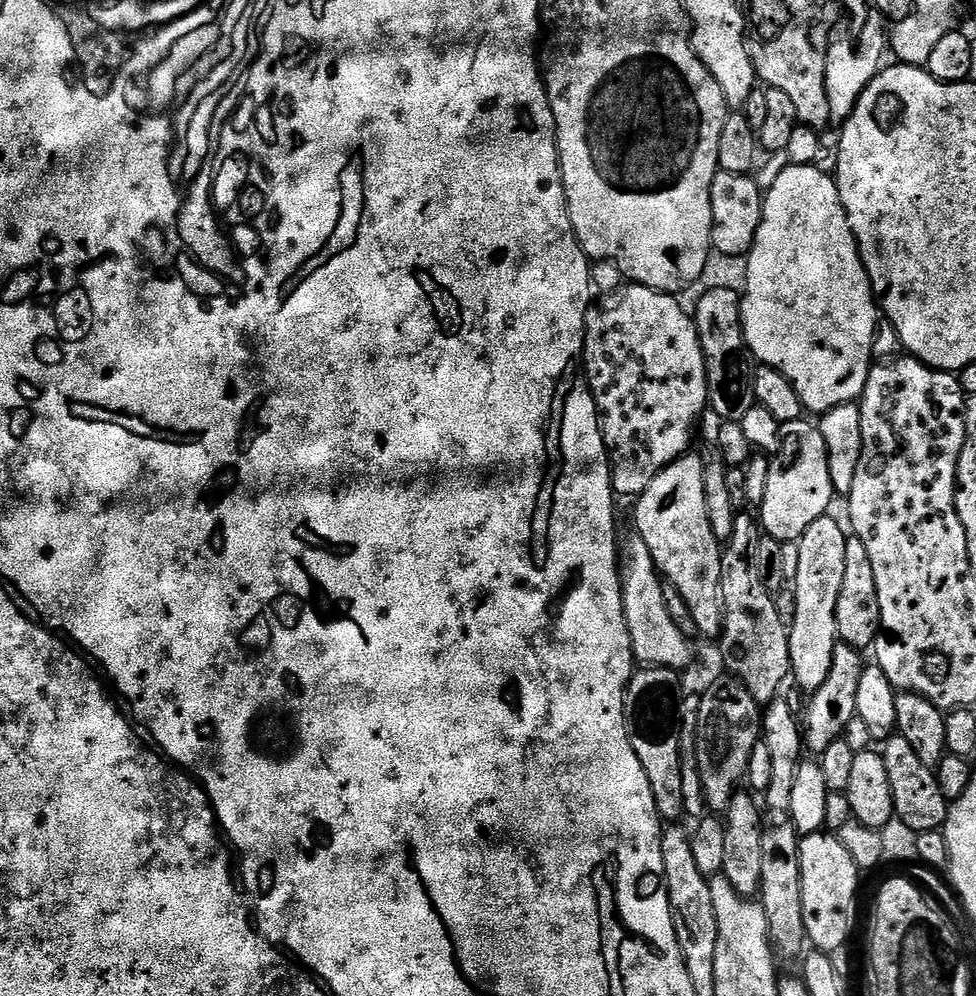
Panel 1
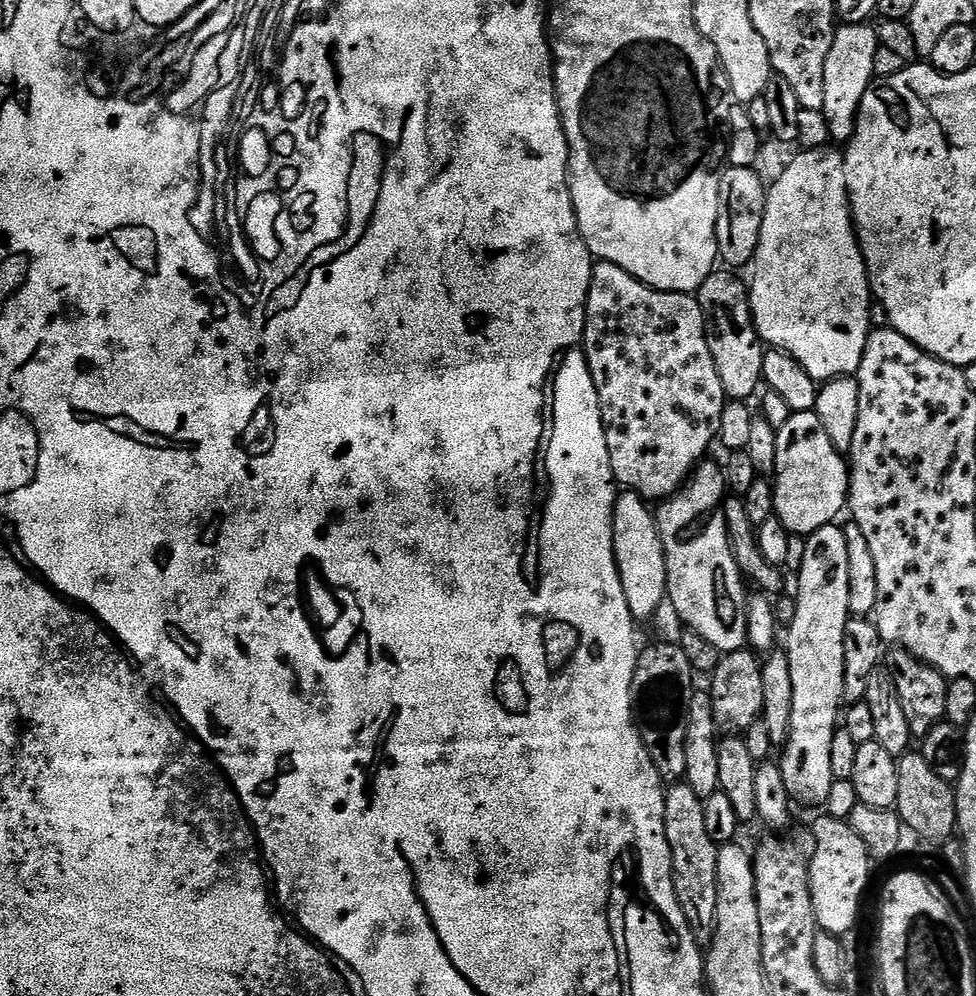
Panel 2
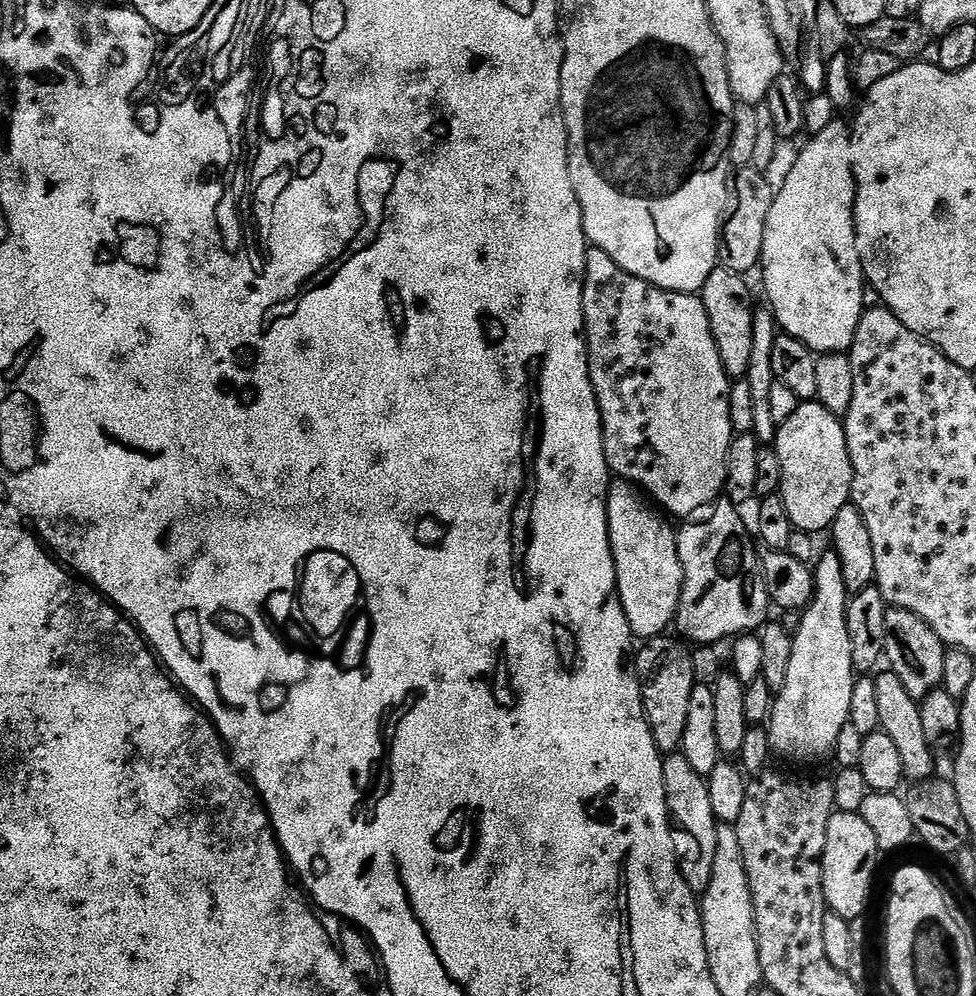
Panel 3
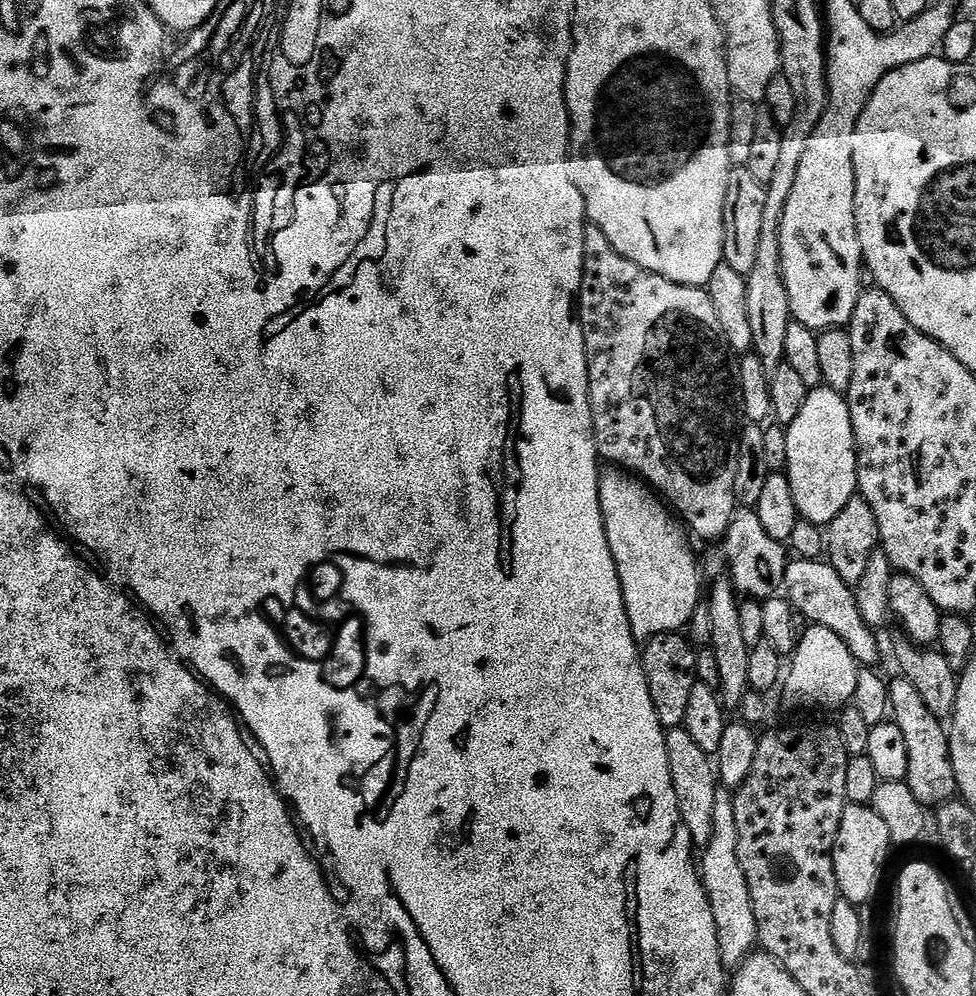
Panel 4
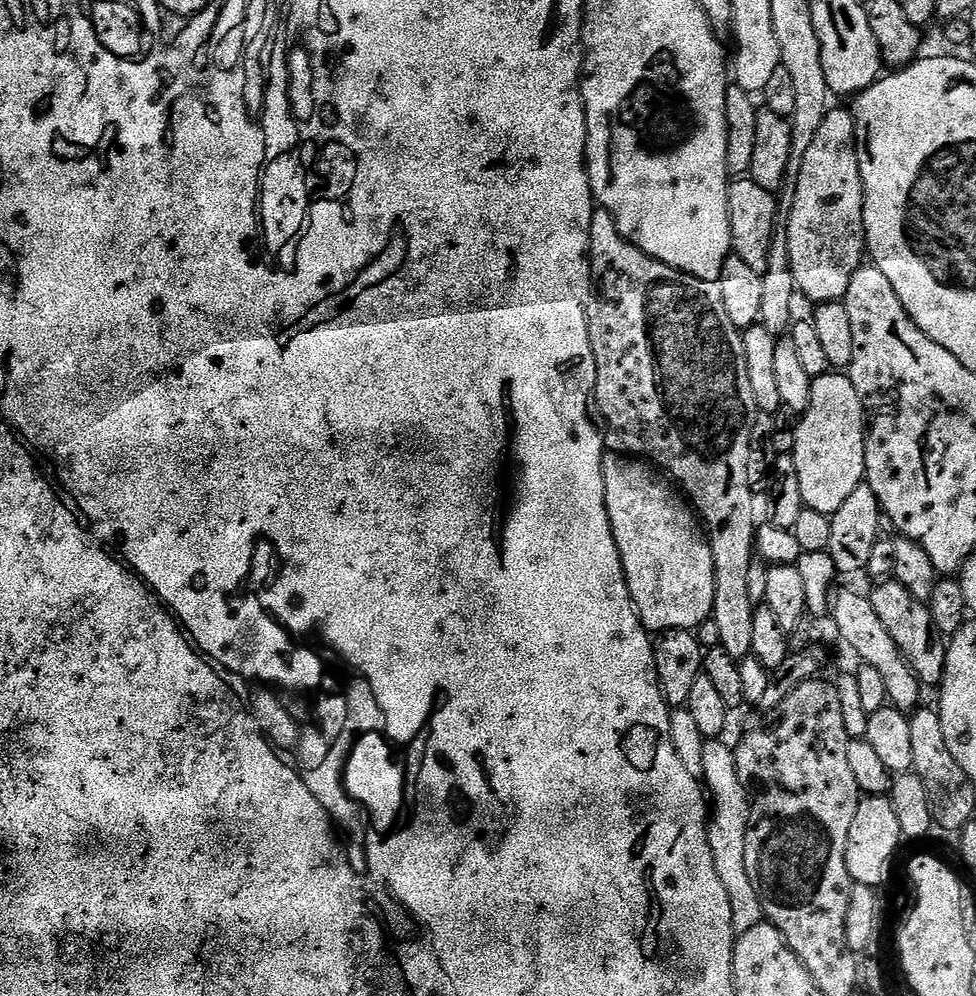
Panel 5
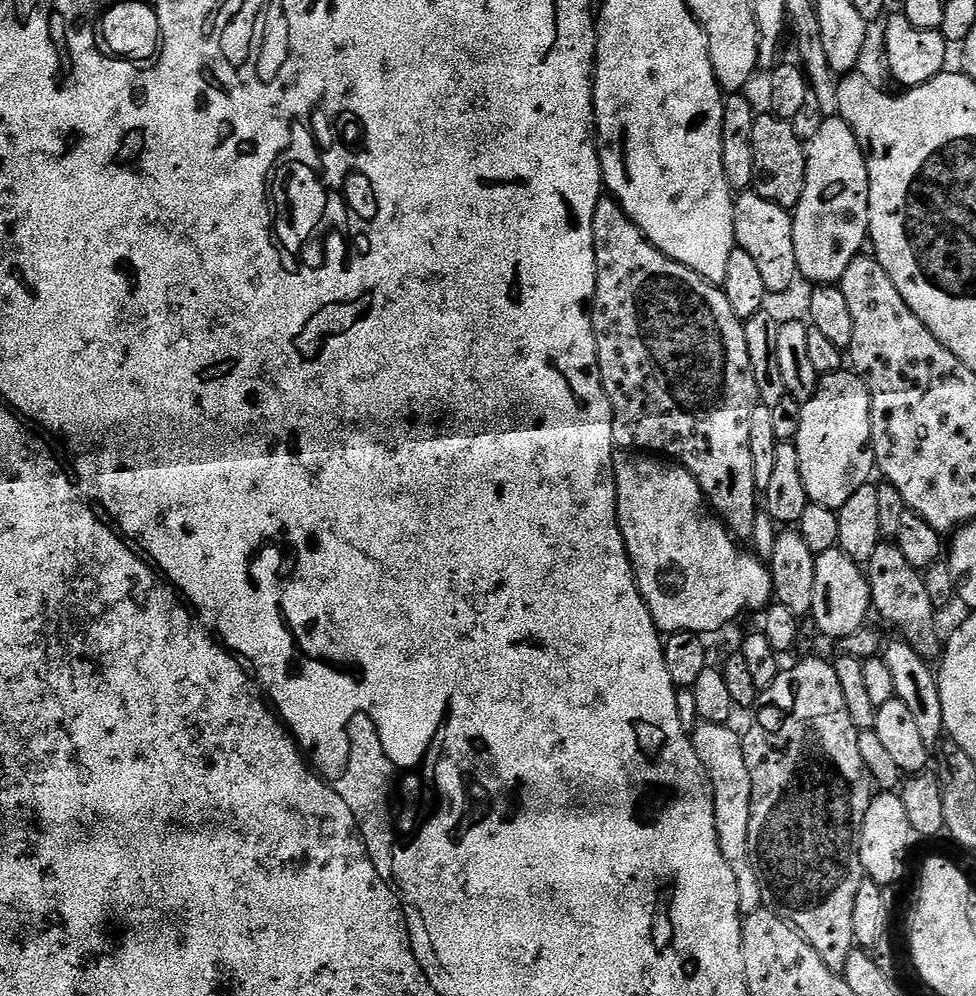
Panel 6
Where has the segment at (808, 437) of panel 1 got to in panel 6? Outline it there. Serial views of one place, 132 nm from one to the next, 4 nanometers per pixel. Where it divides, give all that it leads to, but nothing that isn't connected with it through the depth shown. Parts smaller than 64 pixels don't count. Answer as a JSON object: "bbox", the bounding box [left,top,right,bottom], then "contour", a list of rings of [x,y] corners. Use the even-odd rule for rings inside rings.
{"bbox":[794,370,873,510],"contour":[[[841,370],[819,377],[814,398],[802,405],[802,426],[794,443],[811,503],[839,510],[854,490],[873,479],[872,399],[855,371]]]}

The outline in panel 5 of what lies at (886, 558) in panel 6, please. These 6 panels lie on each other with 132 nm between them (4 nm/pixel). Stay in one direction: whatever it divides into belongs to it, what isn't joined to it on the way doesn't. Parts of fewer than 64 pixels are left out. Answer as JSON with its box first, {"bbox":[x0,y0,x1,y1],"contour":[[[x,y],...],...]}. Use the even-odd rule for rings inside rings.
{"bbox":[870,578,948,685],"contour":[[[895,578],[877,583],[875,587],[876,589],[870,592],[874,610],[878,613],[882,626],[886,626],[890,638],[894,638],[902,658],[908,663],[912,673],[920,679],[921,685],[943,684],[948,645],[945,637],[935,628],[929,605],[923,600],[914,598],[914,594],[910,594],[910,590],[906,590],[906,586],[899,584]]]}

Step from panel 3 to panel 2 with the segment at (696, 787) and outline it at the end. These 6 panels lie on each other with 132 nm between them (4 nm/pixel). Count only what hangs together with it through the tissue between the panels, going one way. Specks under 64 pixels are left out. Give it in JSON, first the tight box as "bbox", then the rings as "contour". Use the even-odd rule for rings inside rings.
{"bbox":[664,782,718,946],"contour":[[[676,782],[664,793],[664,825],[666,838],[672,848],[672,881],[682,914],[692,927],[696,943],[704,946],[712,939],[718,908],[718,844],[706,832],[703,817],[704,800],[686,782]]]}

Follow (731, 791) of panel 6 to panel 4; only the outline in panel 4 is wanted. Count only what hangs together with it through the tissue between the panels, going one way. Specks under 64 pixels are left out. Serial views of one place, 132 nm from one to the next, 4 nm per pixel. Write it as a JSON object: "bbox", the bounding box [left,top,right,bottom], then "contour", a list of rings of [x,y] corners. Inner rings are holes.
{"bbox":[698,791,757,970],"contour":[[[727,791],[716,793],[712,836],[703,845],[704,861],[698,864],[698,871],[704,882],[704,893],[708,896],[710,910],[714,914],[714,926],[718,930],[718,950],[722,954],[725,969],[735,970],[752,955],[757,947],[756,919],[750,898],[750,886],[742,866],[738,866],[738,826],[734,822],[732,796]]]}

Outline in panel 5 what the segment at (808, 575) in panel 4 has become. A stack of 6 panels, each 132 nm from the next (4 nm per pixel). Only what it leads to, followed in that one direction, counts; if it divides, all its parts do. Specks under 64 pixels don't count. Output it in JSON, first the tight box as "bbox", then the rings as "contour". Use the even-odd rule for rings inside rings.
{"bbox":[830,591,921,714],"contour":[[[837,591],[830,609],[830,620],[836,623],[841,638],[856,651],[857,661],[874,666],[874,670],[882,674],[886,682],[888,704],[891,707],[905,714],[911,714],[921,707],[920,679],[912,673],[910,666],[902,658],[894,638],[890,638],[886,626],[882,626],[882,621],[878,619],[878,613],[875,612],[871,599],[865,593],[863,596],[860,592]]]}

